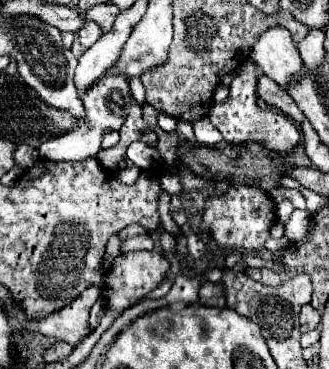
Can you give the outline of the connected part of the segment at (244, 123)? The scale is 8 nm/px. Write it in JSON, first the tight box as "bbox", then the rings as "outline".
{"bbox":[210,61,300,151],"outline":[[[246,61],[240,65],[240,71],[244,71],[244,77],[234,77],[232,85],[230,85],[230,95],[224,103],[214,103],[210,109],[210,123],[222,133],[224,141],[238,145],[238,143],[262,143],[266,149],[270,151],[292,151],[300,139],[300,133],[296,129],[296,125],[284,117],[282,113],[276,111],[266,111],[260,109],[256,103],[256,95],[254,95],[254,87],[258,83],[258,77],[262,75],[260,67],[254,61]]]}

